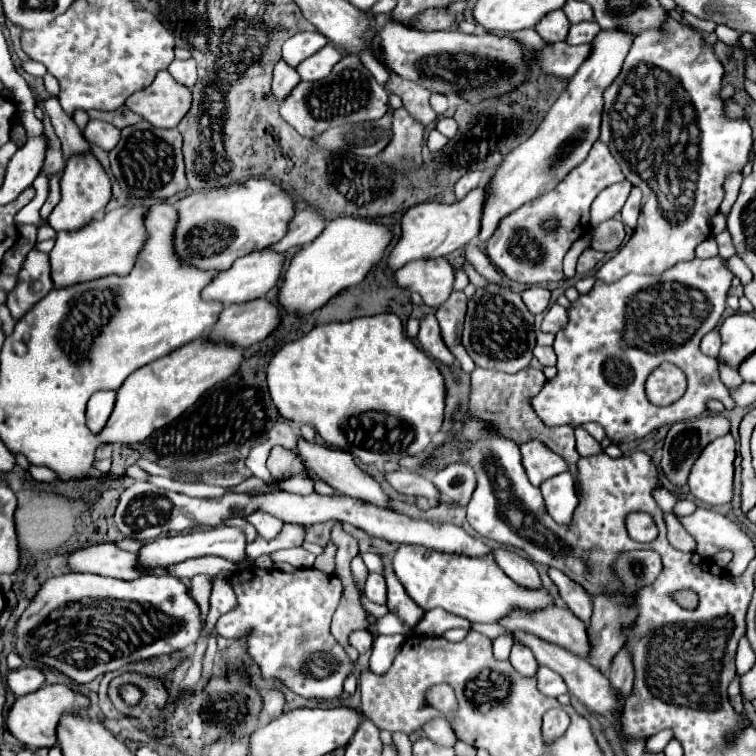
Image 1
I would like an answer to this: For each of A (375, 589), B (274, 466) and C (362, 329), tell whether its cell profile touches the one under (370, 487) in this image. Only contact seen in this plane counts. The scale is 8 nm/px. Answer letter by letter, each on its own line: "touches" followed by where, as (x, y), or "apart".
A: apart
B: touches (302, 459)
C: touches (344, 449)

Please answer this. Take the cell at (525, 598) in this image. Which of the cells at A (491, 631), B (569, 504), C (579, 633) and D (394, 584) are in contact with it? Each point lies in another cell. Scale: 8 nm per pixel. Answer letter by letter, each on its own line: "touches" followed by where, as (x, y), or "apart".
A: touches (485, 622)
B: apart
C: touches (525, 612)
D: touches (403, 586)

